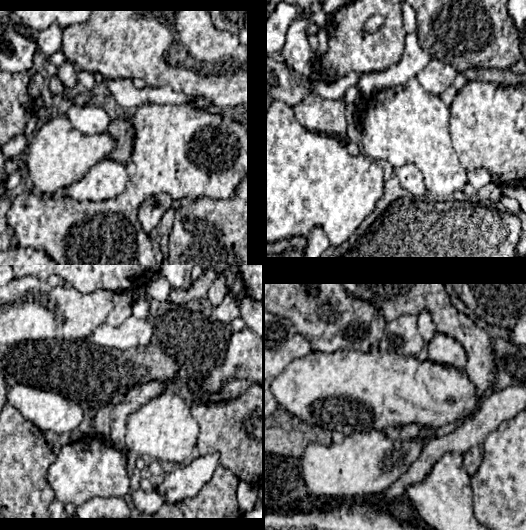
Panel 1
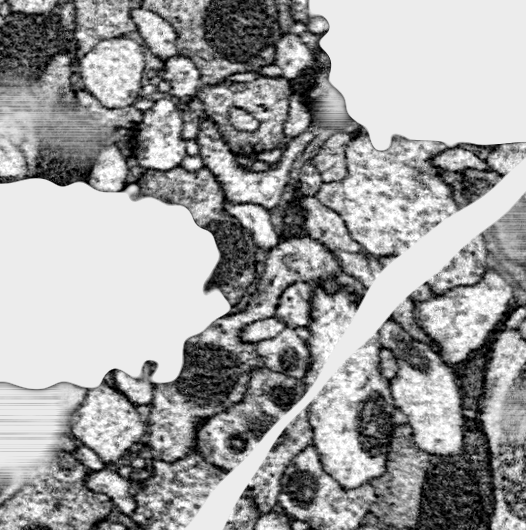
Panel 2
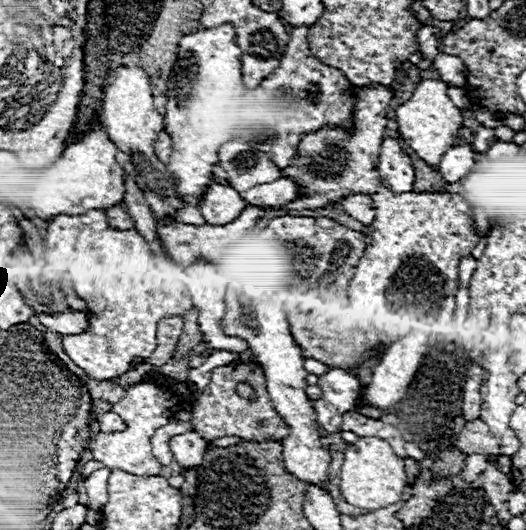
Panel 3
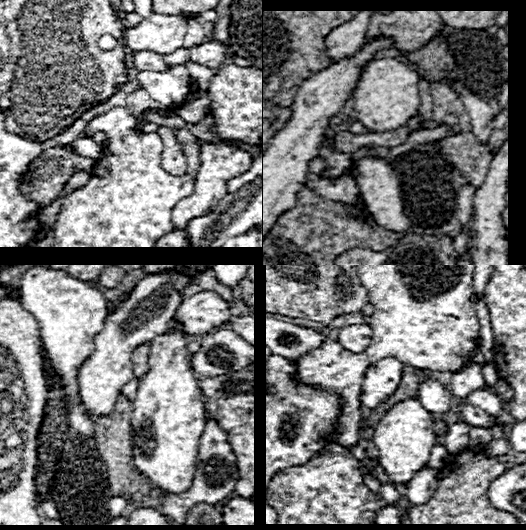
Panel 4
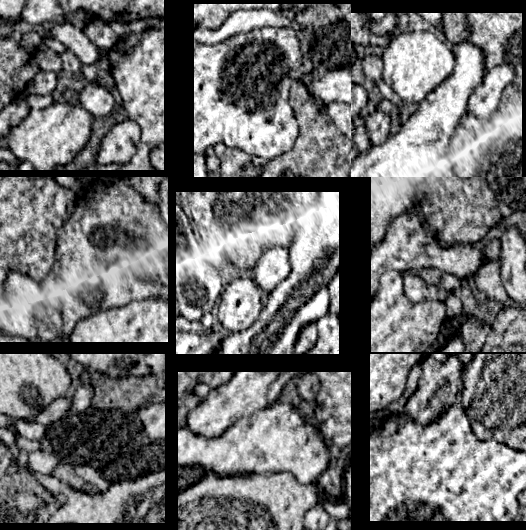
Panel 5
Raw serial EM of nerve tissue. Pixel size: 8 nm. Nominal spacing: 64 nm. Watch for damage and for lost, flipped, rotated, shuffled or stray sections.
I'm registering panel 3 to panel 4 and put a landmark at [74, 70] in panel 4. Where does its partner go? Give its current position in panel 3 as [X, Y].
[52, 401]

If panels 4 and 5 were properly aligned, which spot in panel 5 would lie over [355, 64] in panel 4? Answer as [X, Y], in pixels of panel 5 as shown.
[454, 92]

